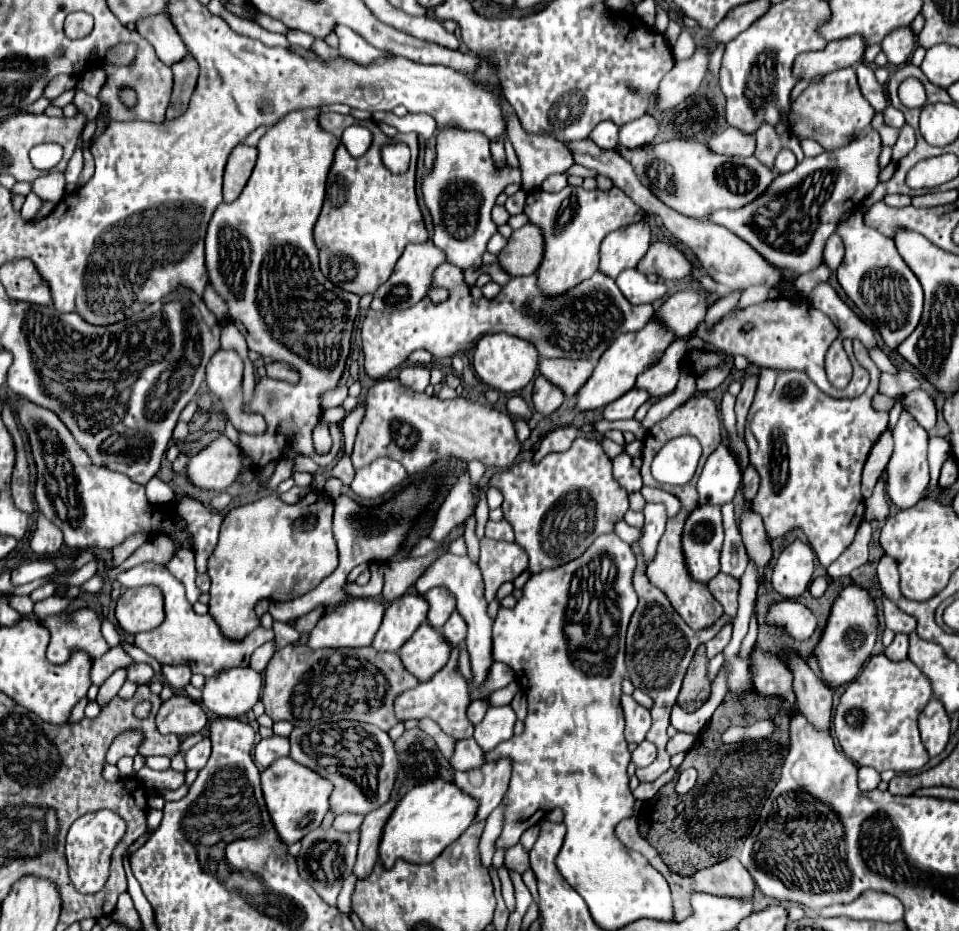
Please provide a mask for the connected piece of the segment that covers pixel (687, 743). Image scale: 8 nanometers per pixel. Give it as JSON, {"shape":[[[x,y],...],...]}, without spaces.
{"shape":[[[678,733],[678,735],[674,735],[668,741],[666,751],[668,751],[668,755],[676,755],[678,751],[688,751],[694,745],[694,741],[696,741],[694,735],[690,735],[690,733]]]}

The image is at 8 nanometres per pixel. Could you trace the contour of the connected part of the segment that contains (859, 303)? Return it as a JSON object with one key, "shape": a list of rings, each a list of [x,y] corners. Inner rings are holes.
{"shape":[[[862,213],[846,215],[836,233],[842,237],[846,255],[838,267],[838,281],[850,301],[862,311],[862,315],[880,331],[884,343],[896,349],[918,325],[922,315],[922,287],[910,267],[904,263],[894,247],[894,241],[872,227],[866,227]]]}

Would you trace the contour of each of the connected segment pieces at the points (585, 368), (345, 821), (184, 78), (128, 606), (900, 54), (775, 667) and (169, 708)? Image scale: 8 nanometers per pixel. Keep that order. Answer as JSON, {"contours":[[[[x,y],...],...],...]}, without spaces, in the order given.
{"contours":[[[[540,359],[540,373],[560,387],[564,395],[570,399],[578,393],[582,383],[592,375],[594,365],[590,359],[572,361],[572,359]]],[[[340,815],[340,817],[336,817],[334,819],[334,829],[336,831],[342,831],[342,833],[354,833],[354,831],[358,831],[358,827],[360,827],[360,823],[362,823],[362,817],[358,817],[358,815]]],[[[188,53],[186,59],[180,59],[170,69],[174,73],[174,87],[172,87],[172,97],[170,97],[170,107],[166,111],[166,117],[168,119],[176,119],[176,117],[180,117],[186,111],[188,101],[190,101],[190,95],[192,95],[192,91],[196,87],[198,63]]],[[[154,587],[126,589],[116,603],[116,619],[130,635],[156,629],[164,621],[162,593]]],[[[900,27],[898,31],[890,31],[880,45],[890,65],[904,65],[916,47],[916,35],[910,27]]],[[[752,647],[750,653],[754,665],[754,687],[762,695],[776,695],[784,699],[784,707],[790,709],[796,703],[796,695],[792,691],[792,675],[786,663],[782,663],[778,657],[760,651],[758,647]]],[[[172,695],[166,703],[162,703],[156,715],[156,727],[164,735],[186,737],[198,733],[206,727],[208,717],[200,703],[192,701],[186,695]]]]}

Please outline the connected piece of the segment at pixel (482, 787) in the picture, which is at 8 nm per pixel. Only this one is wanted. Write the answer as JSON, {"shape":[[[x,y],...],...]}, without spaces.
{"shape":[[[498,759],[498,763],[456,771],[454,783],[464,793],[480,801],[480,809],[474,821],[482,821],[502,803],[502,795],[506,795],[506,783],[510,783],[510,759]]]}

